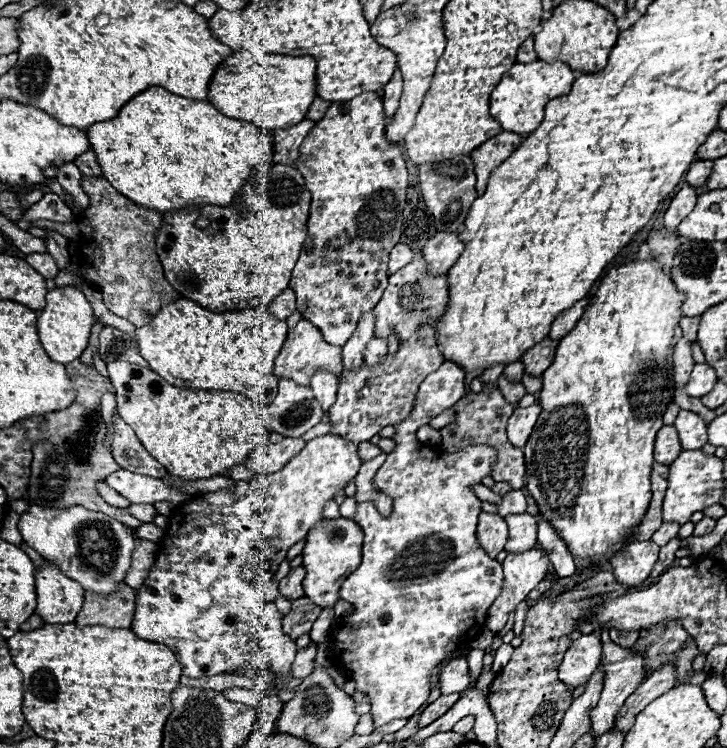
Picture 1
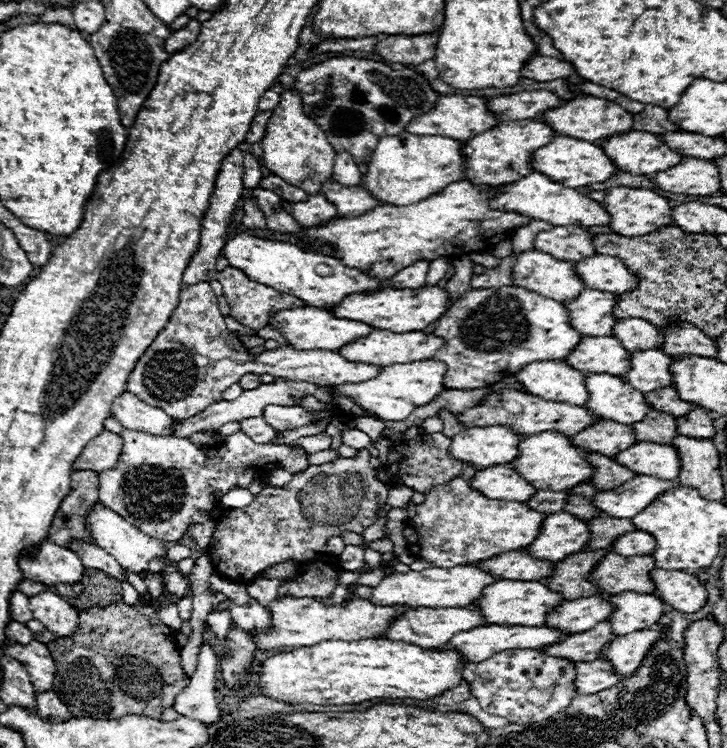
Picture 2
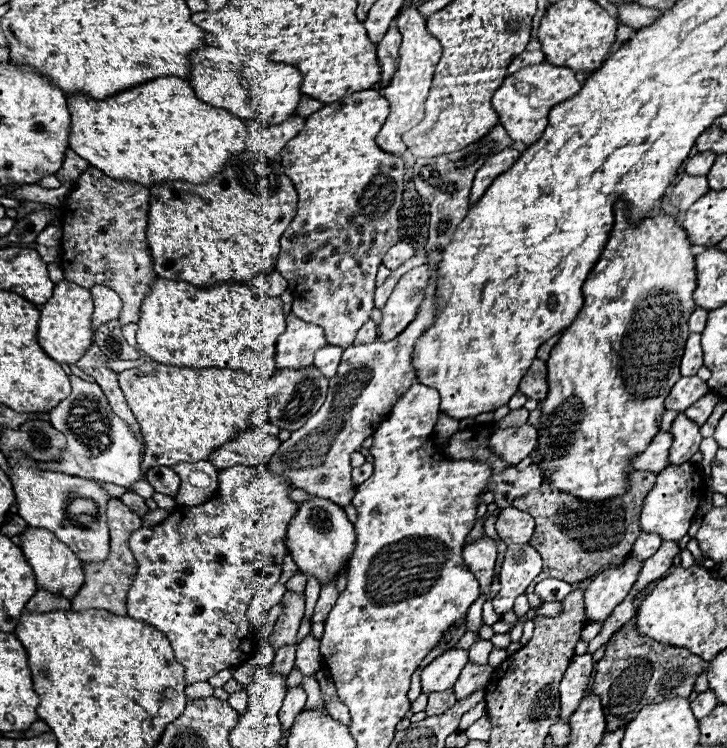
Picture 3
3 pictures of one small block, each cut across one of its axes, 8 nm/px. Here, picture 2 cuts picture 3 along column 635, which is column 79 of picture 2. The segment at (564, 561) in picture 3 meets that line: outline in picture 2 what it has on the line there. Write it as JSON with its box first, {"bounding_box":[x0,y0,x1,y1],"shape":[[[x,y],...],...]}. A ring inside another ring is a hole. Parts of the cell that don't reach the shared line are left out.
{"bounding_box":[48,470,98,548],"shape":[[[76,470],[72,474],[72,492],[62,500],[50,526],[48,540],[52,540],[52,544],[64,544],[64,548],[68,548],[72,540],[96,544],[86,530],[86,516],[92,504],[98,502],[98,488],[98,472]]]}

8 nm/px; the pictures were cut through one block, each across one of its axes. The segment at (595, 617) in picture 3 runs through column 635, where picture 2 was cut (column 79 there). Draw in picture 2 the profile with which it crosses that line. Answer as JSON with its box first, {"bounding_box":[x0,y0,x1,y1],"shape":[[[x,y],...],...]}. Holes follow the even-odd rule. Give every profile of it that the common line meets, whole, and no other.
{"bounding_box":[20,540,86,586],"shape":[[[44,540],[34,554],[24,556],[20,568],[24,572],[24,578],[48,586],[58,586],[58,584],[74,586],[82,582],[86,570],[80,558],[72,550],[56,546],[48,540]]]}

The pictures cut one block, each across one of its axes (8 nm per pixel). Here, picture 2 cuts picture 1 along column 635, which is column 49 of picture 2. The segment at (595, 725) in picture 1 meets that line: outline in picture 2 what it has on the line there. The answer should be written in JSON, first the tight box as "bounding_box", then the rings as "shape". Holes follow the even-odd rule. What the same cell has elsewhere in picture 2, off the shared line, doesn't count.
{"bounding_box":[4,640,56,692],"shape":[[[32,640],[28,646],[20,646],[20,644],[6,644],[4,646],[6,654],[20,660],[26,668],[28,674],[32,676],[32,686],[36,688],[36,692],[46,692],[52,690],[54,678],[56,678],[56,664],[46,648],[46,644]]]}

